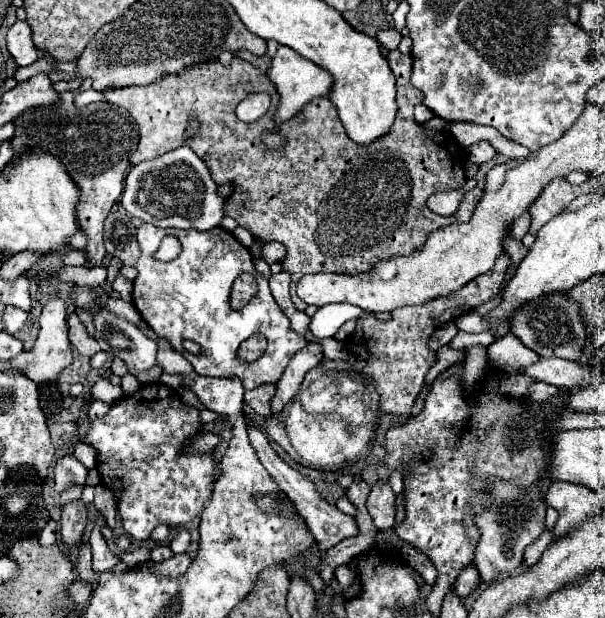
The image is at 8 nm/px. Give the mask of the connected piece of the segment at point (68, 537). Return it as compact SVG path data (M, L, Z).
M81 500L67 502L63 506L63 510L61 510L61 520L59 520L61 542L63 542L65 548L71 548L71 546L81 542L85 524L87 524L87 508L85 508L85 504Z

